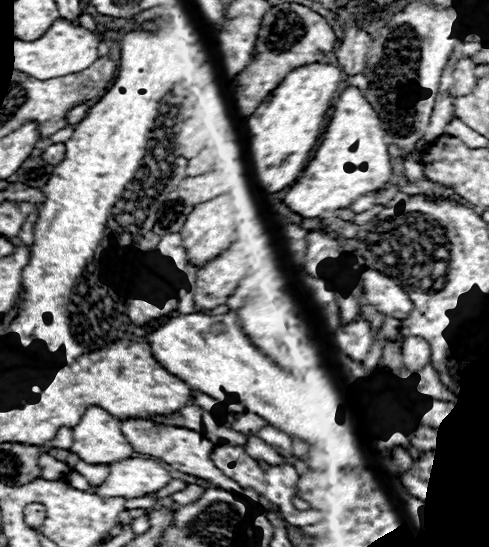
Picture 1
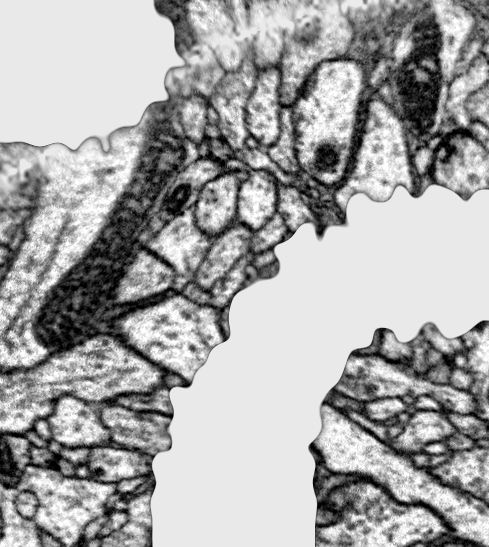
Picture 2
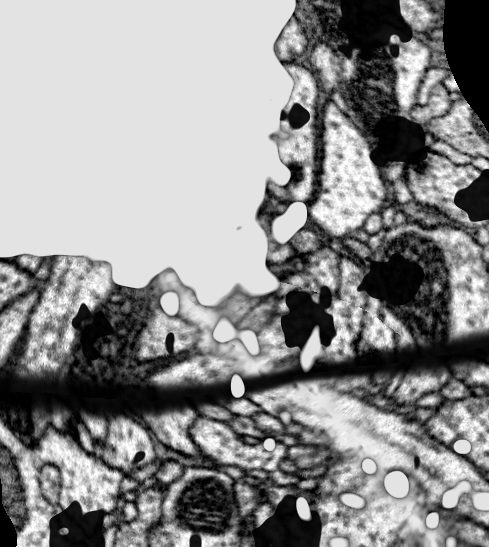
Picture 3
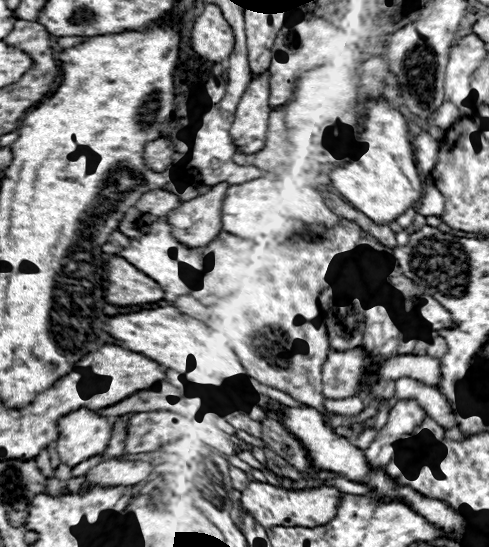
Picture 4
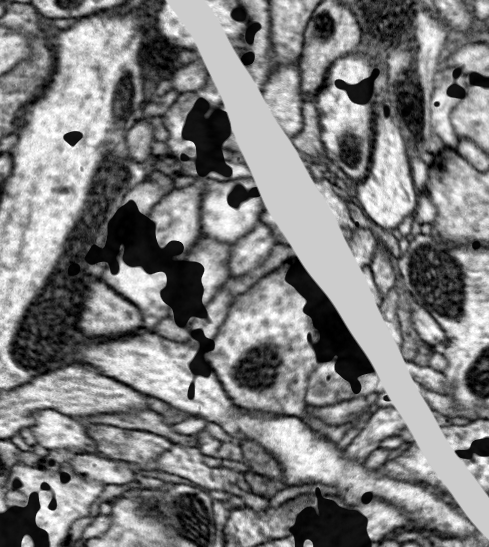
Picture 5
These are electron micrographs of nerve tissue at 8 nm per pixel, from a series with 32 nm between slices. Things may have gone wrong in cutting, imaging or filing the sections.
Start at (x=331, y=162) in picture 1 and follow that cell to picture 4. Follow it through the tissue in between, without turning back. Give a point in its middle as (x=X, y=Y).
(x=388, y=174)

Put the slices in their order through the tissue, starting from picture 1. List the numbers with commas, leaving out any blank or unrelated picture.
1, 3, 2, 5, 4

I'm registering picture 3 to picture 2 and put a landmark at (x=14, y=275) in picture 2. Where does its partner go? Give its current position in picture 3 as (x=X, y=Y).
(x=43, y=307)

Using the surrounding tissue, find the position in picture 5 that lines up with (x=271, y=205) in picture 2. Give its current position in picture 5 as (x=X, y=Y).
(x=251, y=216)

